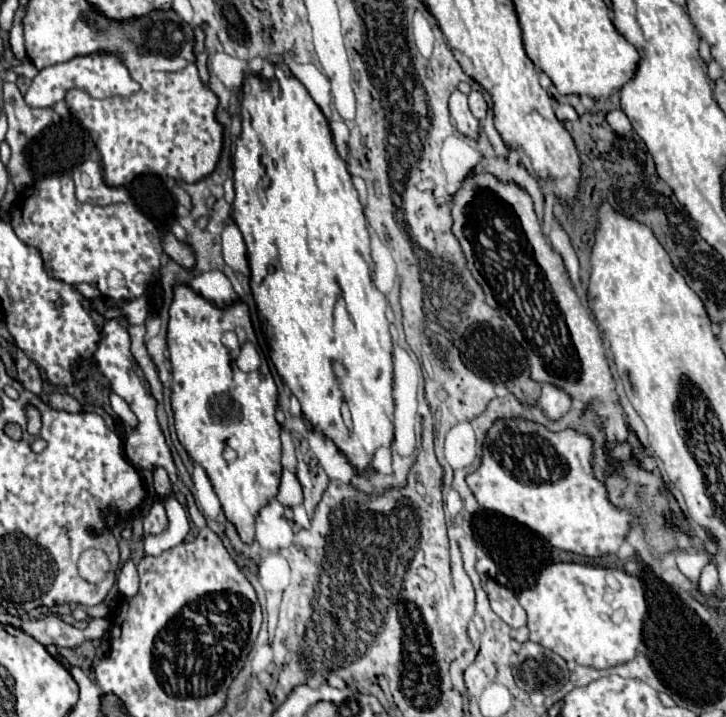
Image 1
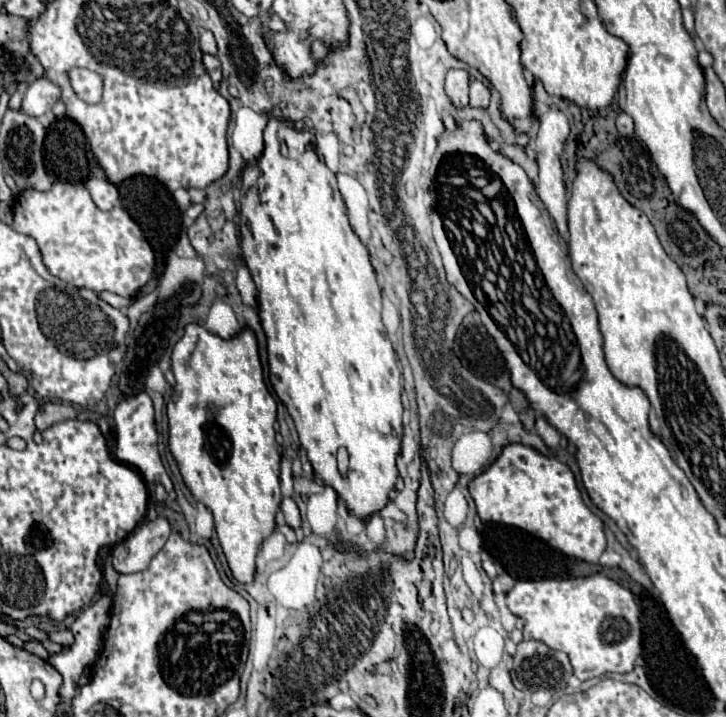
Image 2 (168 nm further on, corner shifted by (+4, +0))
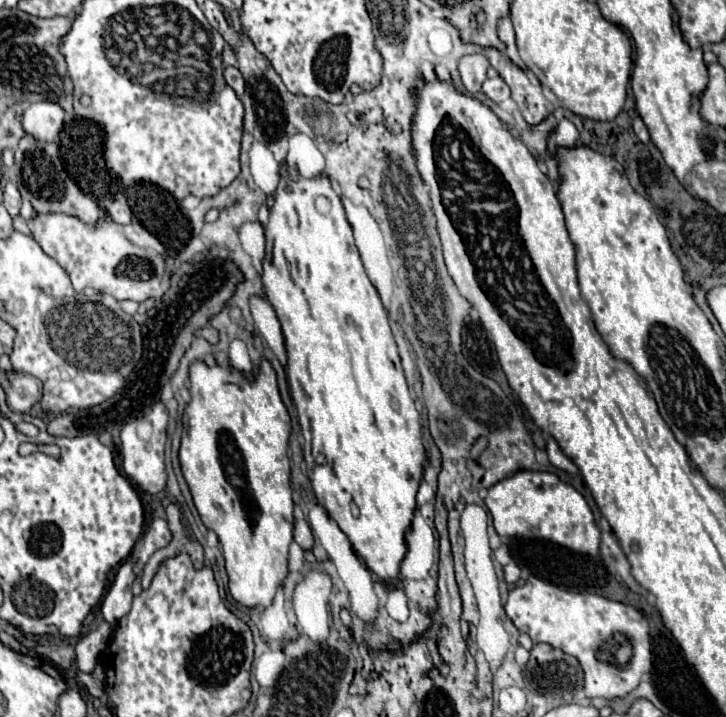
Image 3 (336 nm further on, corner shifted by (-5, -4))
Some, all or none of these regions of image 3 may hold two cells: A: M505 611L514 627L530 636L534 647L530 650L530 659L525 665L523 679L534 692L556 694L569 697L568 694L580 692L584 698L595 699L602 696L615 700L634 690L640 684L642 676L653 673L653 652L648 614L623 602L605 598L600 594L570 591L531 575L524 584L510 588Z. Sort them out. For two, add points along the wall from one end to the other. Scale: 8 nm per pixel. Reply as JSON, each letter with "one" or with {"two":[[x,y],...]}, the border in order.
{"A":{"two":[[534,644],[539,642],[549,643],[553,647],[573,655],[581,667],[584,685]]}}

